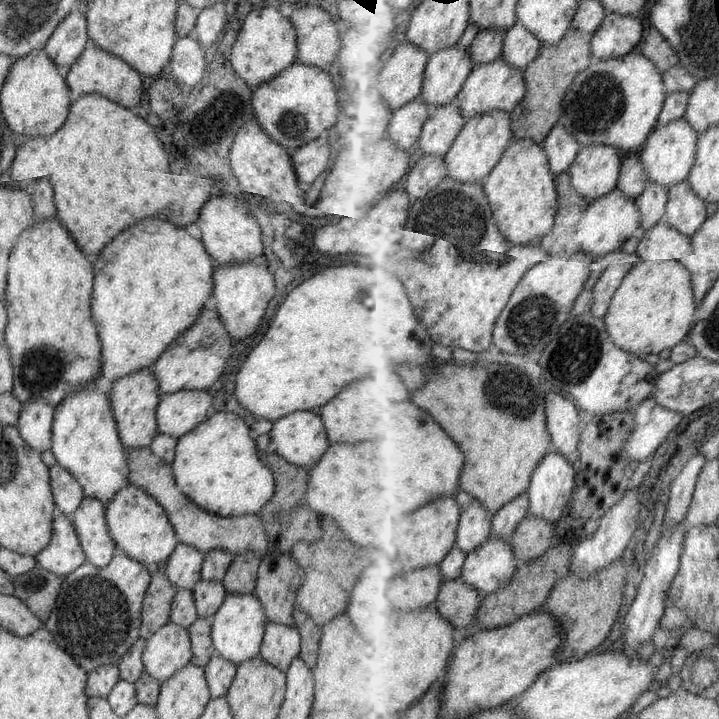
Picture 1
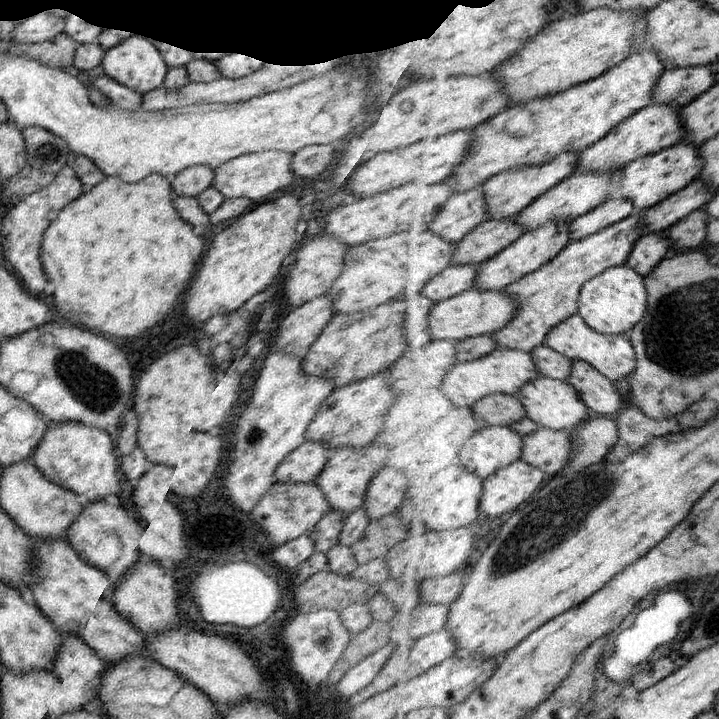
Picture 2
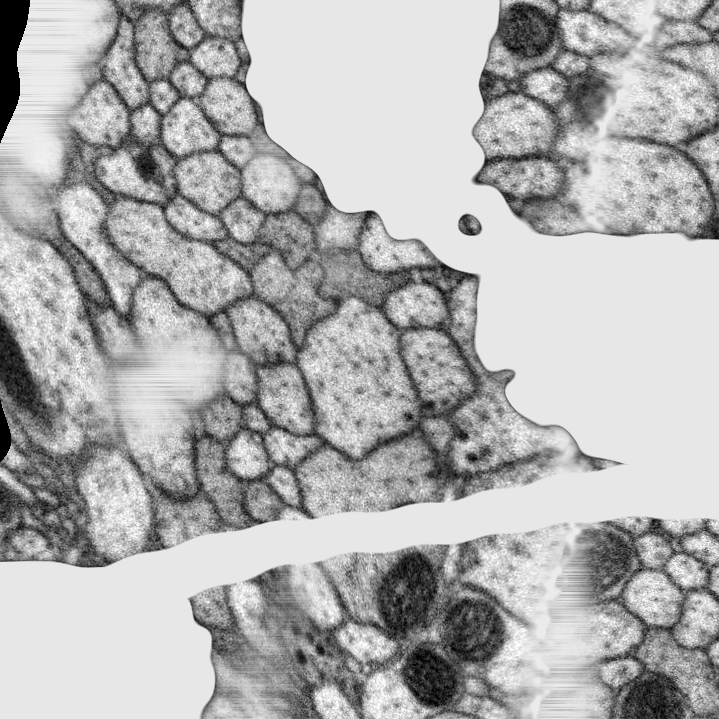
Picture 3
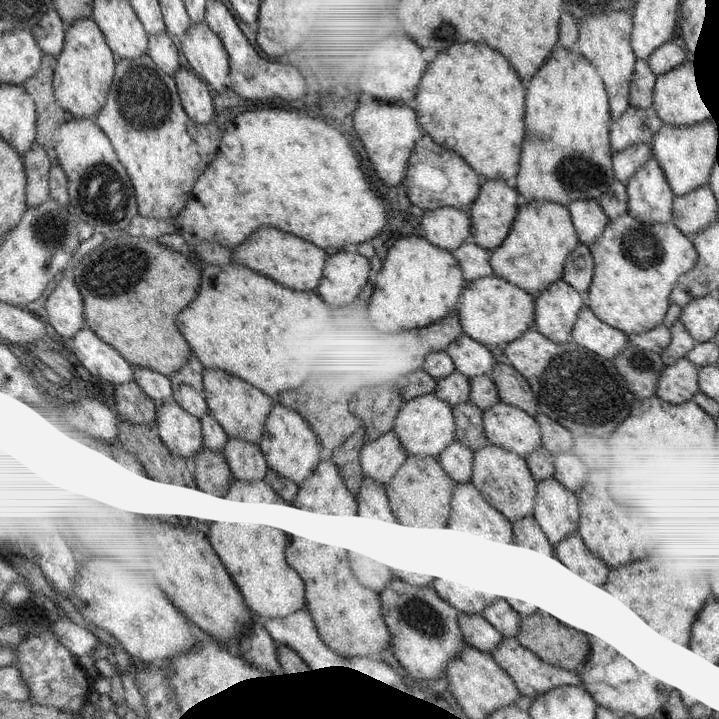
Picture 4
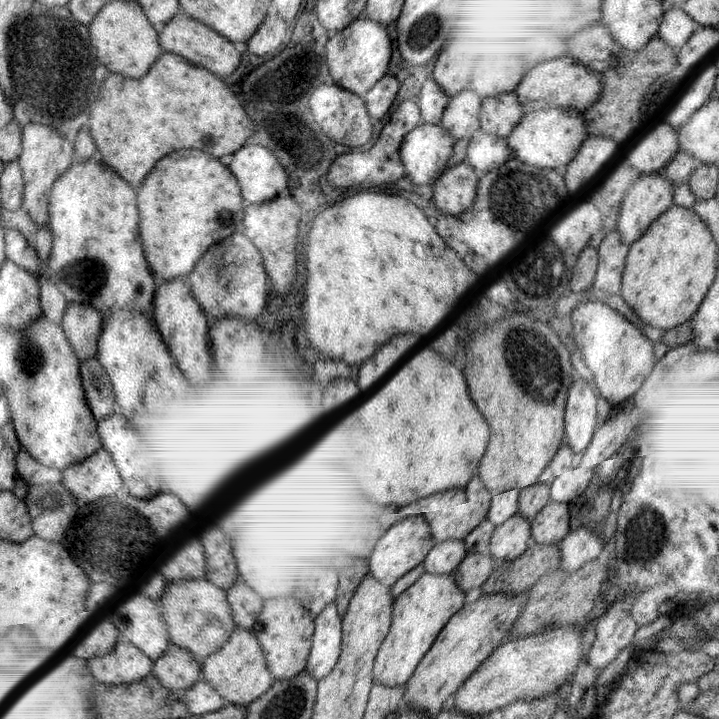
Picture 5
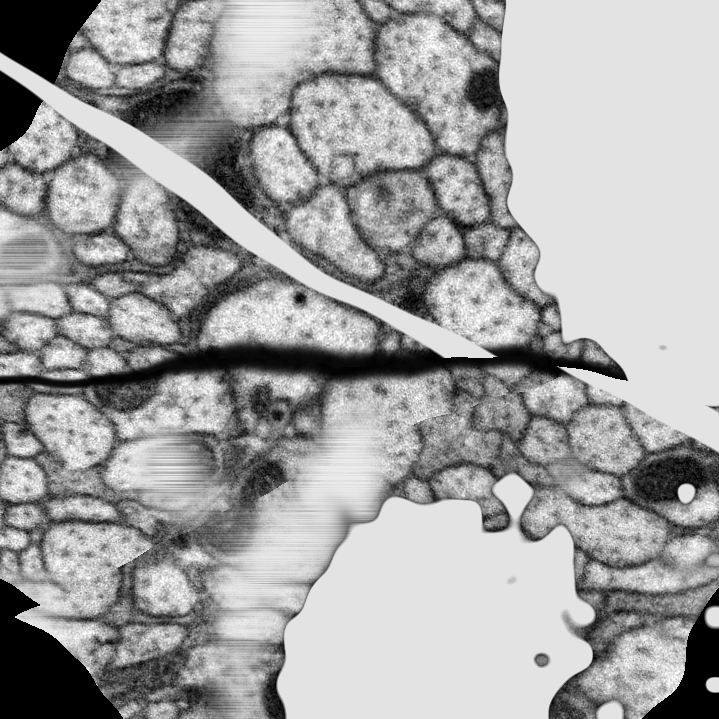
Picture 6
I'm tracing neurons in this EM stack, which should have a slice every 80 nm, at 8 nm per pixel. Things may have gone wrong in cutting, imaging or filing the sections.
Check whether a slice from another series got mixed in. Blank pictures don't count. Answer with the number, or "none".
2

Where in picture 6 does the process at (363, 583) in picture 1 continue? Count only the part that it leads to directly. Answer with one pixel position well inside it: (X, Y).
(464, 493)

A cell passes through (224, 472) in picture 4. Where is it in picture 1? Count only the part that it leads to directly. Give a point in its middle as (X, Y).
(456, 603)

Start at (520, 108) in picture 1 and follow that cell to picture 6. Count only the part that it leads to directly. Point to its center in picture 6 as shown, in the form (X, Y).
(6, 400)

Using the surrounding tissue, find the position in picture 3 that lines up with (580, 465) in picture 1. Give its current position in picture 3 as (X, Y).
(332, 643)

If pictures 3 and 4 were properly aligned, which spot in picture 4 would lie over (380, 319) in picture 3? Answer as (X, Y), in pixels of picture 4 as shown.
(322, 306)

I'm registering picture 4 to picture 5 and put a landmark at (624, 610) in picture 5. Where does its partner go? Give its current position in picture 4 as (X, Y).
(52, 548)

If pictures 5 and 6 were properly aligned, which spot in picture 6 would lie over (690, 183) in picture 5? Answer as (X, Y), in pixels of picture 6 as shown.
(24, 526)

